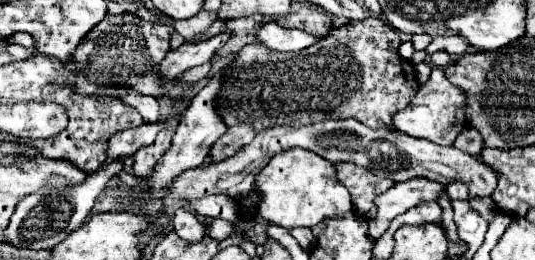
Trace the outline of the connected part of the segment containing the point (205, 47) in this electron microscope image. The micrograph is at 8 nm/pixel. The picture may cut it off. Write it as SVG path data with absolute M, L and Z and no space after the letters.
M226 31L226 33L222 33L222 37L212 37L210 41L202 41L198 45L182 43L178 49L168 51L168 55L158 63L158 75L172 81L182 71L210 61L212 55L216 53L216 49L222 47L222 43L226 43L228 37L230 37L230 33Z

